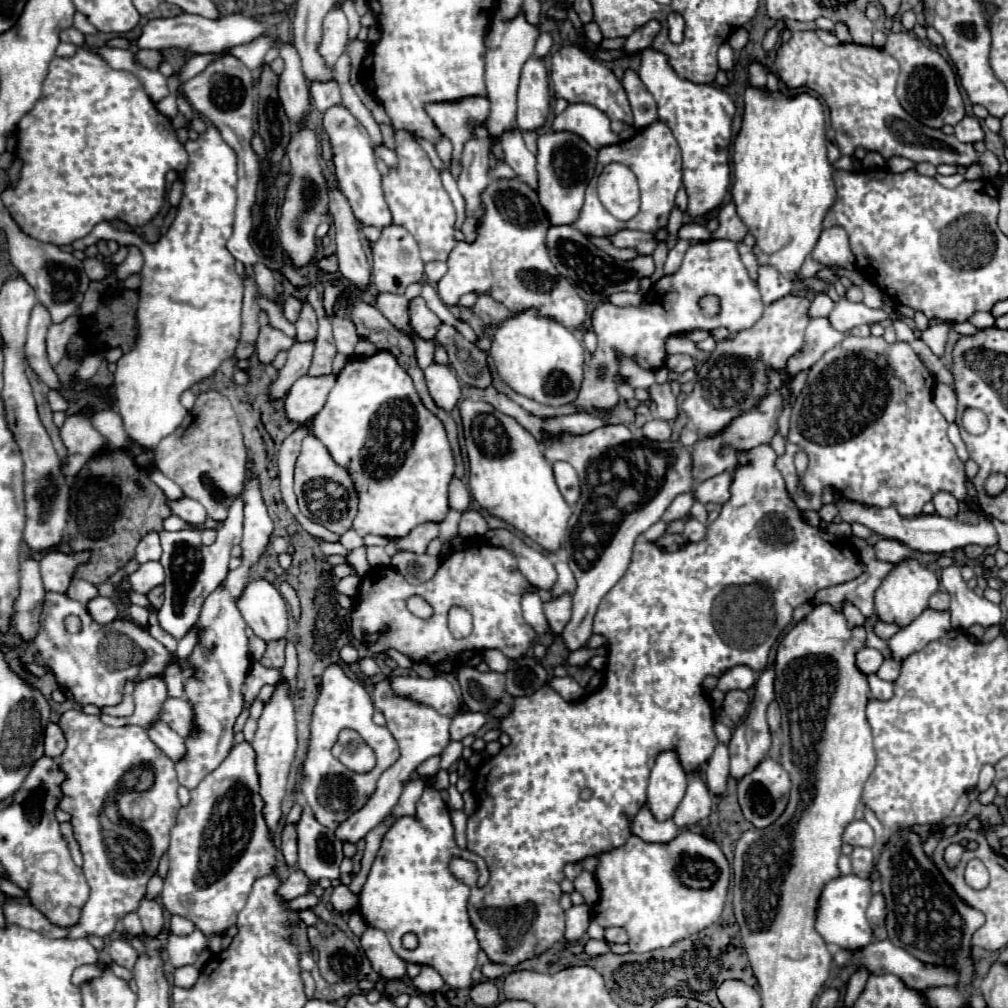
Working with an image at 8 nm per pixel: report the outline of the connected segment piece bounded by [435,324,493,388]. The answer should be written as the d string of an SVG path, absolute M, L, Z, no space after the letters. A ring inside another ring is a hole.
M441 324L435 344L443 344L449 350L451 366L455 368L459 380L471 388L489 388L493 386L493 376L487 366L487 354L481 352L475 344L467 342L455 328Z

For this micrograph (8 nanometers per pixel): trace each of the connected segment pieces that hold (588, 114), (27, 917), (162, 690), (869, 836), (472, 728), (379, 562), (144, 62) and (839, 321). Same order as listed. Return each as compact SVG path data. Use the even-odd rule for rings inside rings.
M569 104L565 112L555 116L551 132L573 132L593 148L619 142L617 134L609 130L609 118L589 104Z
M5 902L3 910L5 910L5 918L9 924L17 924L17 926L35 930L35 932L45 934L49 938L65 938L69 932L69 928L53 924L45 914L41 914L31 904L21 904L21 902L9 904L9 902Z
M149 676L145 680L139 680L135 684L135 712L129 718L113 718L107 714L101 714L101 720L109 726L125 726L125 724L135 724L135 726L149 726L149 722L155 722L159 718L159 708L161 702L167 698L167 684L161 676Z
M853 820L851 824L847 824L845 832L843 832L843 842L855 846L865 846L871 848L875 842L875 834L871 830L871 826L865 820Z
M485 712L457 714L457 718L453 718L451 738L453 740L463 740L467 734L477 734L489 720L491 720L491 716L485 714Z
M367 546L367 560L373 568L377 566L389 566L391 564L391 558L385 554L383 548L377 548L377 546Z
M139 50L137 56L139 56L139 64L151 70L155 70L161 62L161 54L157 50Z
M839 298L835 308L831 310L831 314L827 316L829 324L839 332L847 332L847 330L851 330L855 326L861 326L861 324L883 322L885 318L889 318L887 312L871 310L865 304L853 304L847 298Z

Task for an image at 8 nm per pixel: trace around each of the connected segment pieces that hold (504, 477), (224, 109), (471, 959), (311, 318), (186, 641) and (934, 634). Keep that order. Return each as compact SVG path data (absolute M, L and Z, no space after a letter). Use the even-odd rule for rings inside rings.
M463 400L459 408L469 454L469 488L473 498L491 516L509 522L549 554L559 552L571 506L557 488L553 464L543 456L541 444L521 424L489 402Z
M225 56L225 58L221 58L221 60L213 62L213 64L209 64L201 74L197 74L197 76L191 78L189 82L185 82L183 88L181 88L183 96L191 102L191 106L193 106L197 112L205 114L205 116L209 118L209 122L217 126L217 130L221 132L223 140L225 140L229 146L233 146L233 150L237 152L237 158L239 158L239 160L237 160L237 166L239 166L239 170L237 170L237 174L239 174L239 184L237 184L235 226L233 226L233 236L229 238L227 246L229 246L229 252L231 252L237 260L241 260L241 262L245 264L245 274L247 274L247 278L245 278L245 296L243 296L243 326L241 326L243 330L241 330L241 342L249 342L249 350L237 350L237 352L235 352L235 358L237 358L237 354L245 354L245 358L251 358L251 354L255 352L255 338L257 338L257 332L259 332L259 326L257 326L259 304L257 304L257 298L255 298L257 286L255 286L253 270L251 270L251 266L257 262L257 254L255 254L255 250L253 250L253 246L251 246L251 242L249 242L249 236L251 236L251 230L253 230L253 206L255 206L257 172L259 172L257 156L255 156L255 152L253 152L253 148L251 148L251 136L253 136L251 120L253 120L253 106L255 106L255 90L253 90L251 80L253 80L253 74L251 74L251 70L249 70L247 66L243 66L243 64L241 64L237 58L233 58L233 56Z
M427 788L423 792L421 800L417 802L417 816L401 816L393 822L389 832L385 832L381 848L375 856L371 870L369 870L367 882L363 884L363 890L359 894L359 914L363 916L363 920L369 926L379 928L387 934L393 950L405 962L413 962L413 964L421 964L421 966L433 966L443 976L445 984L459 990L459 988L471 988L471 984L473 984L471 972L477 966L479 940L475 936L475 928L473 928L469 914L467 914L467 902L469 902L471 888L457 882L451 876L451 872L447 870L447 862L451 856L461 856L461 858L467 858L467 860L477 864L477 868L479 868L477 886L479 888L483 888L489 882L489 870L487 870L485 860L481 856L477 856L475 852L463 850L457 846L455 830L451 824L451 816L445 808L445 802L441 800L441 796L435 788ZM409 932L419 938L419 946L415 950L407 950L401 946L401 938Z
M305 300L299 312L299 318L295 322L297 328L297 340L305 342L305 340L313 340L317 336L317 314L313 310L313 306Z
M193 628L181 642L179 642L179 656L187 658L193 652L193 646L197 644L197 630Z
M925 608L919 618L915 618L909 626L899 630L891 640L889 648L893 652L893 660L901 662L913 650L921 650L933 640L943 638L951 630L951 614L947 610L931 610Z

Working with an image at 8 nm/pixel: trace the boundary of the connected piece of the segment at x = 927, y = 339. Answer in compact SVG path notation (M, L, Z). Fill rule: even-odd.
M937 324L937 326L931 326L927 330L923 330L921 334L921 340L931 348L931 352L939 358L945 358L945 340L947 340L947 332L951 328L947 324Z

